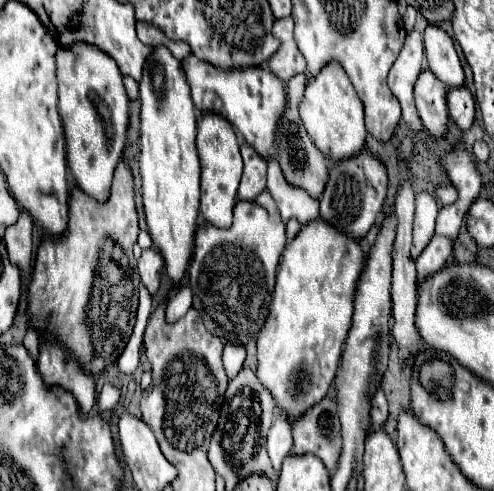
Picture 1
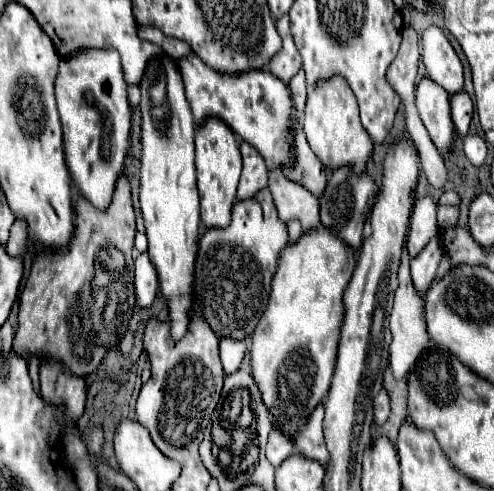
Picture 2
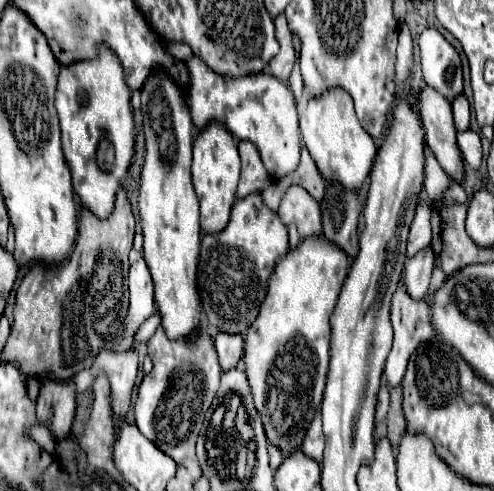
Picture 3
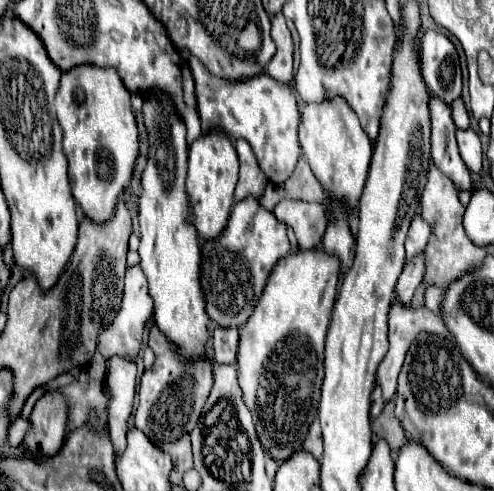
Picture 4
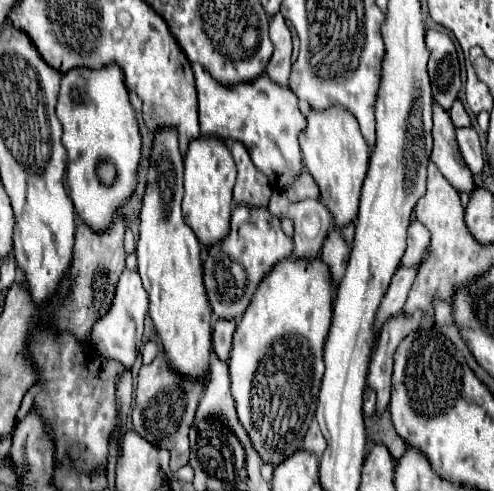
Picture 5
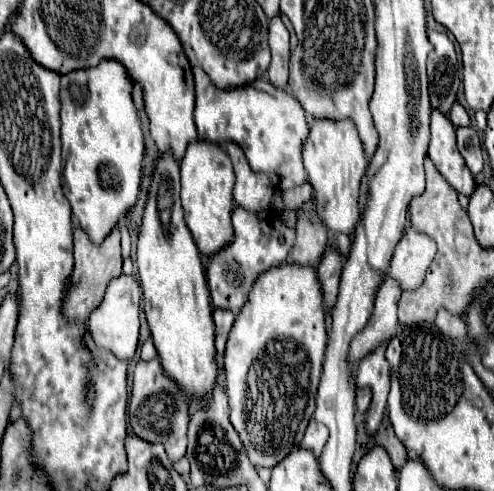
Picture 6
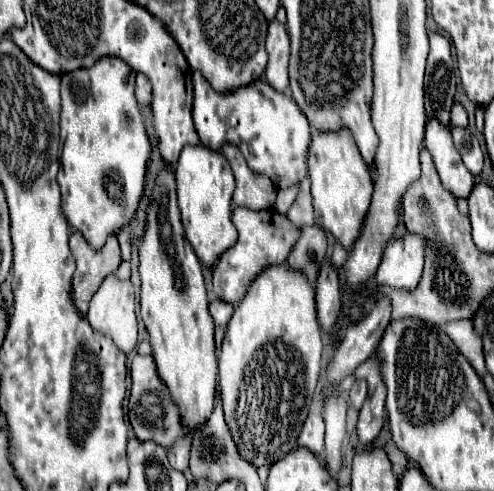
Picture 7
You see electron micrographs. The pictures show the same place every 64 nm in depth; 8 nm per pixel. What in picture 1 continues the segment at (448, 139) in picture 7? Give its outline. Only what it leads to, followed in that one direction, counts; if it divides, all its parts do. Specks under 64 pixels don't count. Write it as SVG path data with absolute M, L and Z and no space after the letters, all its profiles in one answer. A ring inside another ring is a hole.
M424 70L414 86L416 108L422 118L422 124L434 138L444 138L448 132L448 106L446 106L448 88L432 76L432 72Z

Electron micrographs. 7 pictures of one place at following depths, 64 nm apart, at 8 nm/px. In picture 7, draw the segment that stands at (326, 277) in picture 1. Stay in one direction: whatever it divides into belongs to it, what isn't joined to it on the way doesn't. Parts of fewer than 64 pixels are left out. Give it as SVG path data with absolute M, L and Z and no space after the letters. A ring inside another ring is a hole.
M284 266L266 268L260 276L256 276L240 304L234 308L218 352L218 384L224 418L228 428L238 428L238 452L244 460L252 464L258 462L256 466L272 466L298 446L296 436L300 434L300 424L304 424L304 416L308 414L316 380L320 376L320 354L322 332L316 324L314 286L310 286L304 276L288 272Z

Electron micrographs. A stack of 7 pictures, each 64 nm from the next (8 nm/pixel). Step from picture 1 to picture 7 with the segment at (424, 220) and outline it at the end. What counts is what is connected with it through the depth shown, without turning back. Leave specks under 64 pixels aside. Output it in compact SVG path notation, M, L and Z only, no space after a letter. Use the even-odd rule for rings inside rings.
M404 234L402 238L390 242L384 248L384 254L376 272L376 280L396 290L406 290L406 292L416 290L424 268L426 244L428 240L412 234Z

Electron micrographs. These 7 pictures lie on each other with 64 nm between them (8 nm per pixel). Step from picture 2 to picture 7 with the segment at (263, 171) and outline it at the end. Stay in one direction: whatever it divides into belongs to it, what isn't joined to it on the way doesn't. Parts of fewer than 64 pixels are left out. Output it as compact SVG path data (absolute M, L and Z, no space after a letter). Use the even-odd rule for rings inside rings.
M224 144L220 152L226 156L236 176L236 190L234 190L232 202L236 206L246 206L246 208L256 208L256 210L272 208L276 200L276 186L272 184L272 180L266 176L254 174L248 168L238 146Z

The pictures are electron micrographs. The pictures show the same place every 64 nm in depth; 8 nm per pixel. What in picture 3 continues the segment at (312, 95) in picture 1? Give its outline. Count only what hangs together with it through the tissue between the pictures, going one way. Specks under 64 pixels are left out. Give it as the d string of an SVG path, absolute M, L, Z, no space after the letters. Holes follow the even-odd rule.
M332 90L320 96L320 100L308 100L306 114L300 116L302 144L310 152L320 176L326 182L340 182L346 190L360 190L370 174L372 160L376 154L374 140L360 126L352 108L352 98L346 92Z

